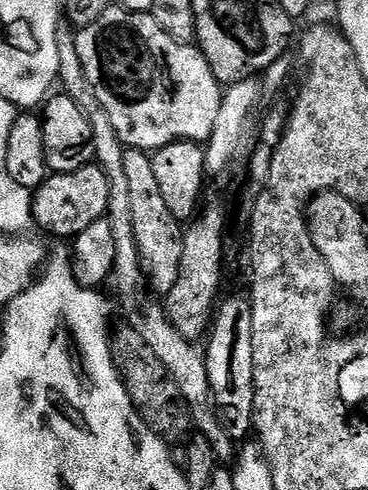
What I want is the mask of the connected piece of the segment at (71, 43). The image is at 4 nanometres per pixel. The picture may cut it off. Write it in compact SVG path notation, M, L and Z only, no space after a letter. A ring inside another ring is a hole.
M69 29L64 30L58 35L56 32L55 35L55 70L60 86L65 86L62 87L64 94L70 95L84 109L85 115L91 121L95 162L107 173L107 181L109 182L107 218L112 223L115 233L115 265L111 279L114 284L117 282L117 299L121 302L126 317L129 318L126 319L128 326L134 327L139 333L139 337L143 337L143 341L147 341L147 345L151 345L155 357L159 357L159 361L163 361L167 373L171 373L175 385L179 385L179 393L183 393L185 403L189 407L189 414L193 416L193 427L212 445L214 453L222 464L232 464L239 451L235 446L234 439L227 433L227 429L223 429L221 419L217 416L213 406L213 394L207 377L205 356L200 350L196 351L193 348L196 346L190 340L183 338L179 329L175 329L175 325L171 325L164 306L149 290L145 274L141 271L141 258L133 236L131 192L127 190L127 173L123 173L123 153L127 148L124 143L119 141L115 127L111 125L111 121L103 113L93 90L87 85L87 77L83 73L83 67L79 65L77 40L74 32Z

